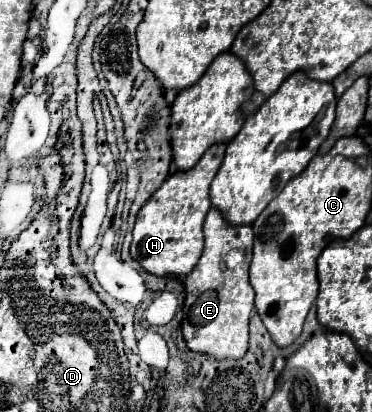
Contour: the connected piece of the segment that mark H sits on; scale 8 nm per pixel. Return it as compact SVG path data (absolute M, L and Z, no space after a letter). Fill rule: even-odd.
M213 144L203 158L199 160L199 164L187 172L177 172L173 176L169 176L163 186L151 196L149 204L145 204L139 214L137 214L137 222L133 228L133 242L131 242L131 258L139 262L139 266L155 276L183 276L189 274L193 270L193 266L199 262L201 252L203 252L203 220L211 208L209 202L209 184L215 178L221 162L223 162L223 154L225 154L225 144Z

